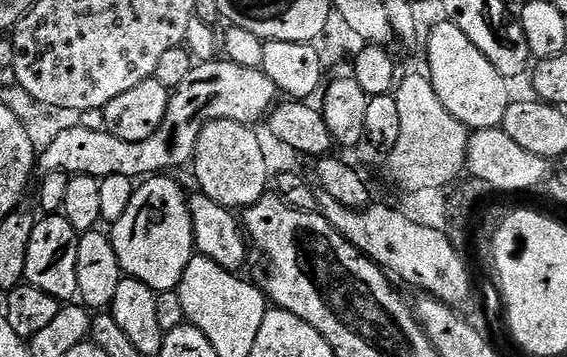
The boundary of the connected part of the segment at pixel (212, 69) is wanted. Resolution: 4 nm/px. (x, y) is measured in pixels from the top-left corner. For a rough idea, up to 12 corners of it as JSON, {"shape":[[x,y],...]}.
{"shape":[[193,66],[151,138],[65,128],[42,173],[169,174],[192,161],[203,126],[257,126],[278,103],[260,68]]}

